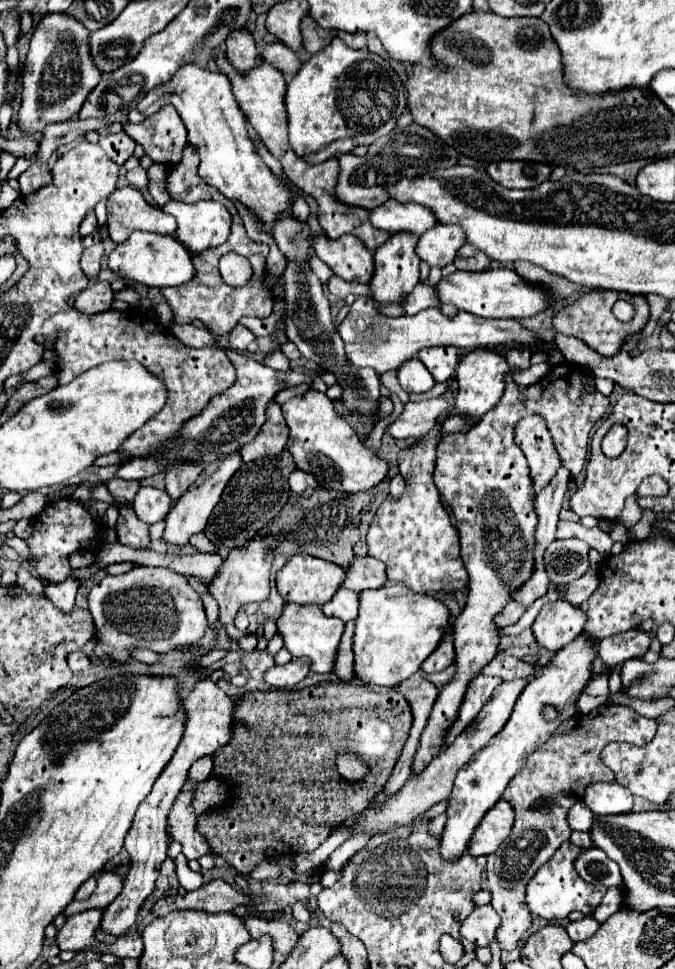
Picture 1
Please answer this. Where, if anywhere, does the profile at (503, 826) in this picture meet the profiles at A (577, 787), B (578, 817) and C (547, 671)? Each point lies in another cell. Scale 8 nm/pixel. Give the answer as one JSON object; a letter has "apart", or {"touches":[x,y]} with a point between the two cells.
{"A":{"touches":[511,828]},"B":"apart","C":{"touches":[480,823]}}

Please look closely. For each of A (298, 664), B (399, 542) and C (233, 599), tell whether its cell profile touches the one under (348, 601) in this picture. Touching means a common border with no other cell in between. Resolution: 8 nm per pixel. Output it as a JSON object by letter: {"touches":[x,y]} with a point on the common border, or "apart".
{"A":"apart","B":"apart","C":"apart"}

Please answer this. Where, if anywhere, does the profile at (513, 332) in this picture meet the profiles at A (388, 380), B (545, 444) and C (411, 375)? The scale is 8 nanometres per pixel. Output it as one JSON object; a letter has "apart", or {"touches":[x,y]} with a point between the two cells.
{"A":{"touches":[388,371]},"B":"apart","C":{"touches":[406,360]}}

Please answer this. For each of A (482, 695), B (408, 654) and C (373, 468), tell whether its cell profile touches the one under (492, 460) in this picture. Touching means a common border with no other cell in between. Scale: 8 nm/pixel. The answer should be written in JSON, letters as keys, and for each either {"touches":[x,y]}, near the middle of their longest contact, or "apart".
{"A":{"touches":[460,707]},"B":{"touches":[452,625]},"C":"apart"}

